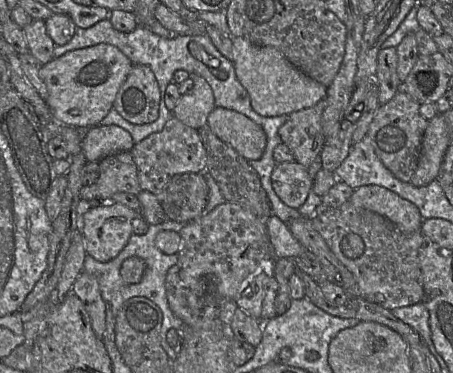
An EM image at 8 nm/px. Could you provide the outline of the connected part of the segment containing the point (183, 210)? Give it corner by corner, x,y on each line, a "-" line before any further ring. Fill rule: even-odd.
182,173
155,196
168,219
187,224
205,213
209,189
203,173

